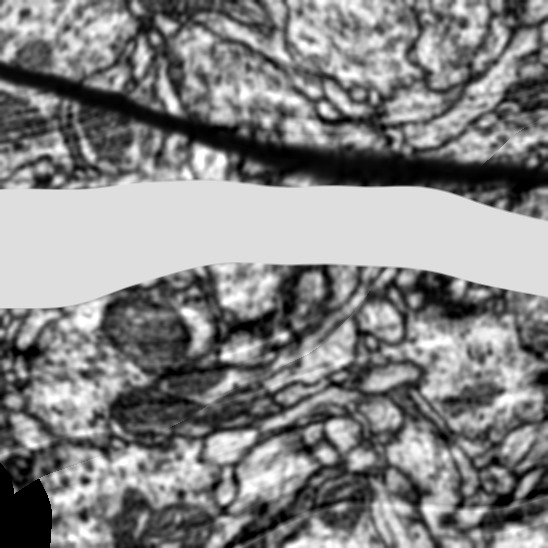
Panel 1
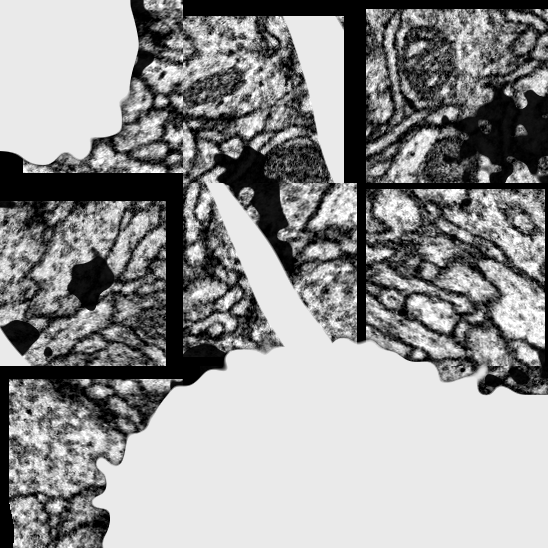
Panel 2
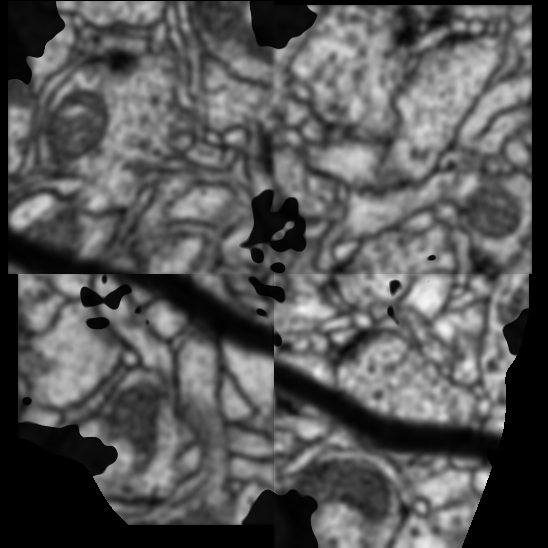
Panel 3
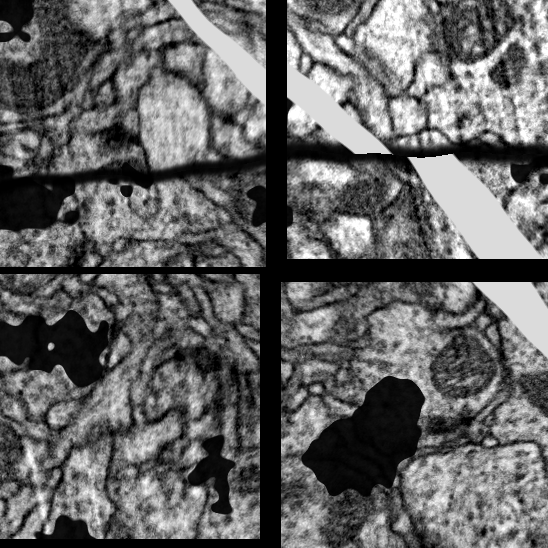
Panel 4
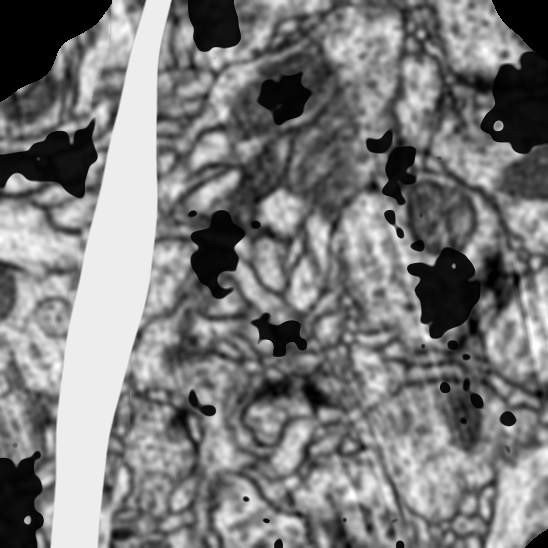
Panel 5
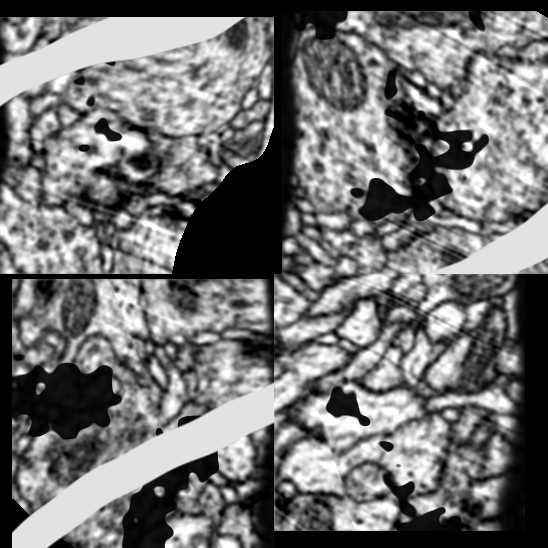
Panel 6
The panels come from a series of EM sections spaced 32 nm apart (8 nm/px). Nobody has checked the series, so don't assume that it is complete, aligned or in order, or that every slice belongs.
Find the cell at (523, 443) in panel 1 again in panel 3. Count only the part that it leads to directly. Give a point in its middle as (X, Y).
(308, 430)

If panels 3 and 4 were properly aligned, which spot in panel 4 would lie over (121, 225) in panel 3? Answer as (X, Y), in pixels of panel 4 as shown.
(369, 298)

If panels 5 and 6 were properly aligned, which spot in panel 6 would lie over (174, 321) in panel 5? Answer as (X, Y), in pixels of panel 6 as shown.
(442, 495)

